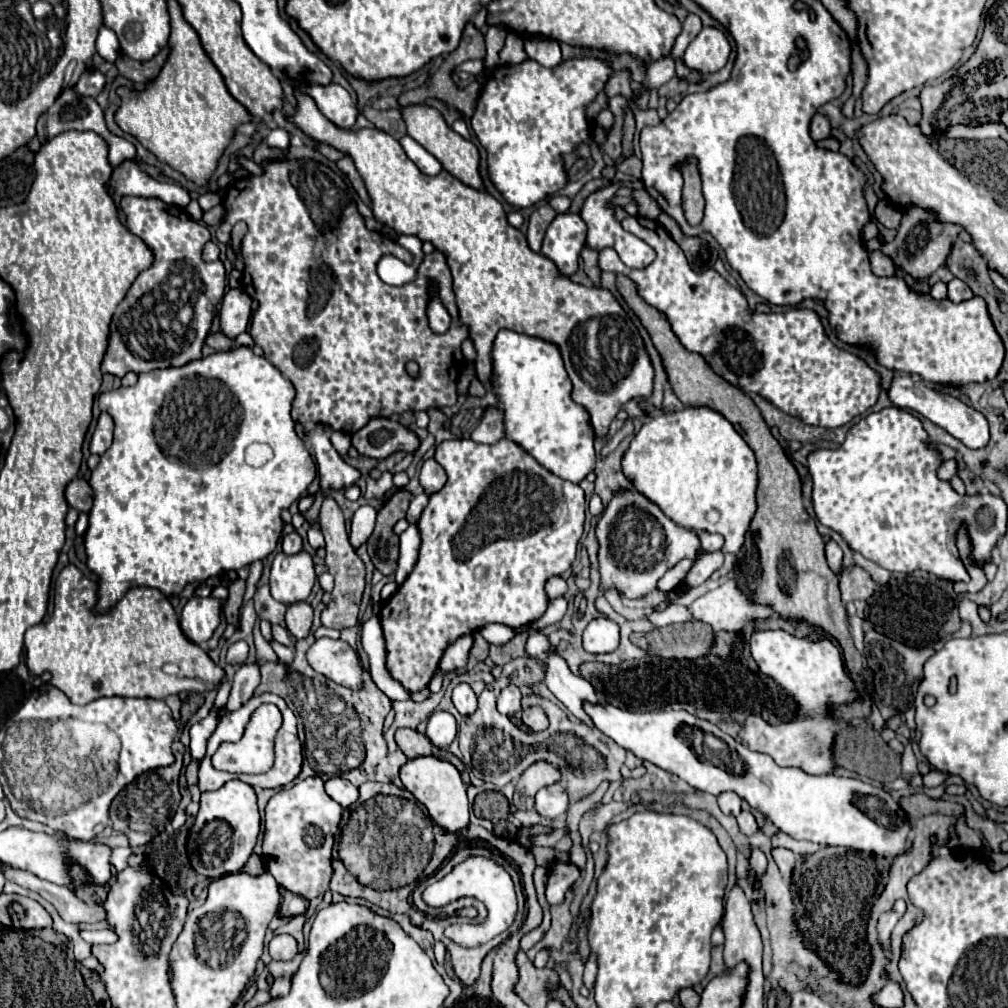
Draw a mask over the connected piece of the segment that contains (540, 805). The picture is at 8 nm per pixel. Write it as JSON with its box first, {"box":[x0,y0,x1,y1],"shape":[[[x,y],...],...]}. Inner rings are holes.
{"box":[536,782,568,818],"shape":[[[562,782],[550,784],[536,794],[536,810],[544,818],[558,818],[568,810],[568,792]]]}

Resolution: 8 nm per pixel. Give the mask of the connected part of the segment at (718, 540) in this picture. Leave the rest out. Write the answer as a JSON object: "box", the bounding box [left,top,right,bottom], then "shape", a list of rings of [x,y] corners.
{"box":[698,532,724,550],"shape":[[[698,532],[698,536],[700,536],[700,540],[702,540],[702,548],[704,550],[720,550],[722,548],[722,544],[724,544],[724,540],[722,540],[722,536],[720,534],[708,534],[708,532]]]}

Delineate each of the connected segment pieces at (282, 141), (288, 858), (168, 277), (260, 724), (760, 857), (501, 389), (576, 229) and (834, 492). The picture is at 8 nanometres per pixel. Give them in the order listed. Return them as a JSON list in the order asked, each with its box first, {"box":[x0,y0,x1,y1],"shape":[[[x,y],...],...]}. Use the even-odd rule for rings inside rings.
[{"box":[266,128,290,148],"shape":[[[274,128],[274,130],[270,130],[270,134],[266,136],[266,142],[268,142],[272,148],[288,148],[290,136],[288,136],[288,132],[282,130],[282,128]]]},{"box":[262,776,342,900],"shape":[[[318,776],[282,788],[268,800],[262,856],[266,868],[282,888],[306,900],[322,896],[328,890],[332,878],[334,832],[338,830],[340,814],[342,806],[324,792],[324,782]]]},{"box":[102,196,226,378],"shape":[[[124,196],[120,210],[126,218],[126,228],[152,250],[154,262],[148,270],[138,274],[112,316],[102,370],[122,378],[126,372],[142,374],[198,360],[202,356],[204,338],[212,326],[216,302],[224,296],[226,286],[224,264],[208,264],[202,260],[202,246],[210,240],[208,228],[192,222],[186,210],[158,198]],[[186,304],[192,306],[194,316],[190,326],[182,328],[176,320],[176,312]]]},{"box":[220,708,282,774],"shape":[[[258,708],[244,736],[236,744],[222,746],[220,760],[224,760],[224,772],[236,774],[260,774],[274,764],[274,738],[282,726],[282,716],[276,708]],[[268,710],[276,716],[266,716]]]},{"box":[750,850,766,876],"shape":[[[752,850],[752,856],[750,856],[750,870],[758,876],[766,870],[766,856],[760,852],[760,850]]]},{"box":[492,330,596,484],"shape":[[[500,330],[494,340],[492,362],[494,392],[504,402],[506,438],[520,444],[562,480],[578,484],[586,478],[596,464],[594,434],[588,424],[588,412],[570,398],[572,384],[558,346],[512,330]]]},{"box":[542,214,586,276],"shape":[[[556,214],[546,230],[542,254],[548,256],[562,274],[570,276],[578,270],[578,258],[586,242],[586,224],[580,214]]]},{"box":[808,406,1006,582],"shape":[[[896,406],[868,414],[848,430],[840,448],[820,448],[808,454],[808,470],[814,480],[812,504],[816,518],[820,524],[838,532],[854,552],[860,552],[890,572],[914,572],[916,568],[922,568],[950,582],[968,582],[968,572],[956,550],[954,520],[966,518],[966,526],[970,526],[974,542],[972,558],[978,564],[984,564],[990,558],[998,538],[1006,532],[1006,504],[998,496],[956,494],[950,482],[936,476],[938,466],[934,468],[932,458],[942,456],[934,446],[928,444],[928,432],[914,414]]]}]

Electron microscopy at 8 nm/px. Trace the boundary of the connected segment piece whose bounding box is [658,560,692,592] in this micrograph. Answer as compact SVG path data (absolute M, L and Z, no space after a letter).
M682 560L680 564L676 564L676 566L674 566L672 570L668 570L668 572L664 574L664 578L658 582L658 588L664 590L664 592L670 592L670 590L678 588L678 586L684 582L684 576L686 576L686 572L688 572L690 566L692 566L690 560Z

